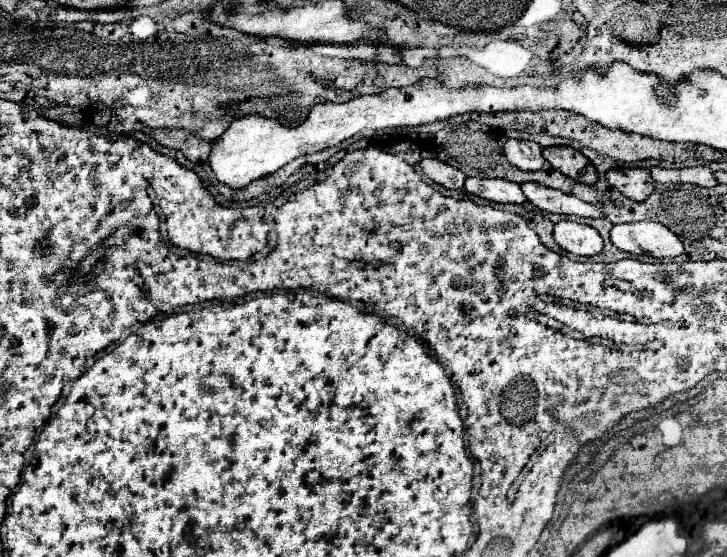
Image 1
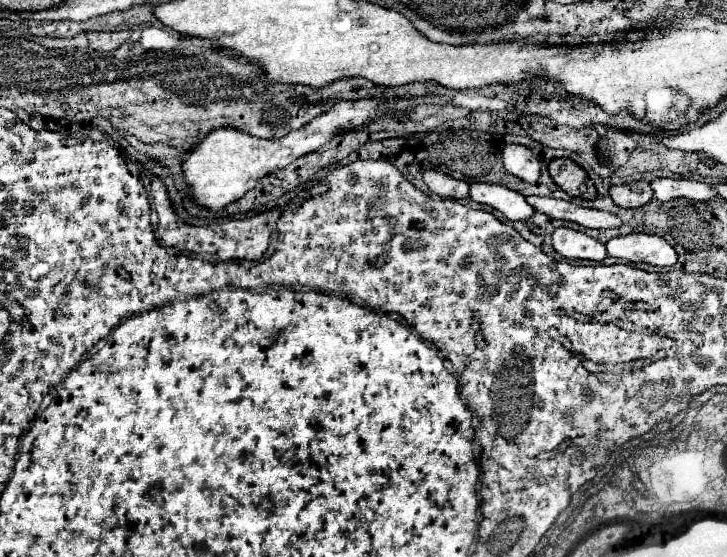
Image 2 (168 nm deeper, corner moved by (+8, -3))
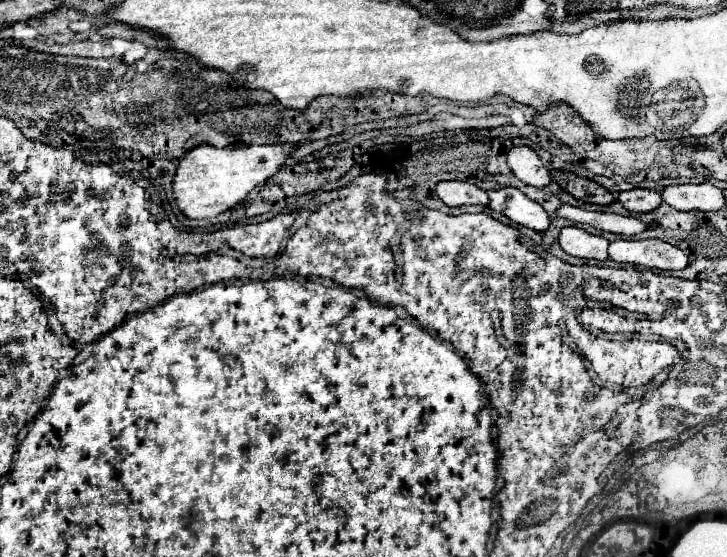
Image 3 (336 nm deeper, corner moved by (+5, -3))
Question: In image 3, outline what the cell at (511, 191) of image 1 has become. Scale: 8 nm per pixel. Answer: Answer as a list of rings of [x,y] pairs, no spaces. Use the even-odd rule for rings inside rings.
[[[502,187],[502,189],[490,189],[488,191],[488,207],[494,211],[504,213],[508,219],[512,219],[518,225],[524,225],[534,231],[544,231],[550,225],[550,217],[544,211],[544,207],[532,199],[528,199],[522,191],[514,187]]]

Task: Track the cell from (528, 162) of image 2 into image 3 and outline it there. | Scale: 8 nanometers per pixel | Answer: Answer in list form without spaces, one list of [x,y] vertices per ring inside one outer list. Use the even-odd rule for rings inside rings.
[[[512,147],[508,151],[508,165],[512,173],[526,185],[546,187],[552,181],[548,169],[532,147]]]

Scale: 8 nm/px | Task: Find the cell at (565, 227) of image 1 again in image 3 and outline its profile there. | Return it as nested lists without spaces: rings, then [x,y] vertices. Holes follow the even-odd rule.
[[[564,227],[560,231],[560,247],[574,257],[582,259],[608,259],[608,239],[600,235],[590,235],[580,227]]]

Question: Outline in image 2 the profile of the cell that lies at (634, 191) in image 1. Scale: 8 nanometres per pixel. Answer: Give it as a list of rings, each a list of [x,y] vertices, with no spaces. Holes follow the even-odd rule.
[[[637,181],[631,185],[615,185],[609,189],[609,195],[615,205],[625,209],[637,209],[653,199],[653,189],[645,181]]]

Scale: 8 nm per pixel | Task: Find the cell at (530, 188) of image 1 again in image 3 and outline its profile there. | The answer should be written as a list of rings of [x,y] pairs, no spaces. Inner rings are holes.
[[[562,203],[558,207],[558,217],[564,217],[572,223],[582,223],[582,225],[590,225],[602,231],[610,231],[610,233],[618,233],[618,235],[638,235],[640,231],[646,229],[646,225],[634,217],[624,217],[624,215],[616,215],[616,213],[600,213],[600,211],[588,211],[582,207],[572,207],[568,203]]]

